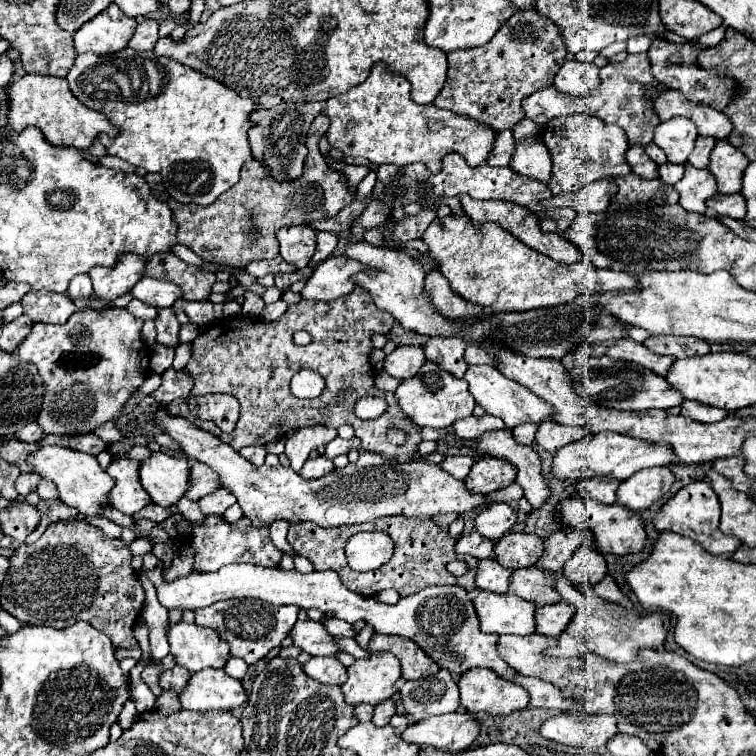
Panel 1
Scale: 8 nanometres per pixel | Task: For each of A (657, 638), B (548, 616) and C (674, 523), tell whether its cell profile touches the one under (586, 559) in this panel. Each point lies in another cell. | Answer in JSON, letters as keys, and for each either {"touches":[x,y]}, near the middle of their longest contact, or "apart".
{"A":{"touches":[574,581]},"B":"apart","C":"apart"}

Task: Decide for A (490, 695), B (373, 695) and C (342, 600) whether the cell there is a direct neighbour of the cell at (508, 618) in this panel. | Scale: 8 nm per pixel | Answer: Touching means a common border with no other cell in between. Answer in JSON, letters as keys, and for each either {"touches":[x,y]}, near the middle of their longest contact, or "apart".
{"A":"apart","B":"apart","C":{"touches":[478,619]}}

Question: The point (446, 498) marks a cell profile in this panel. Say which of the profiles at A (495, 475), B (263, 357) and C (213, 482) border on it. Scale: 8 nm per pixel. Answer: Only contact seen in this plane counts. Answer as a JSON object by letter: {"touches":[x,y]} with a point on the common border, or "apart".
{"A":{"touches":[474,491]},"B":{"touches":[201,429]},"C":{"touches":[211,469]}}

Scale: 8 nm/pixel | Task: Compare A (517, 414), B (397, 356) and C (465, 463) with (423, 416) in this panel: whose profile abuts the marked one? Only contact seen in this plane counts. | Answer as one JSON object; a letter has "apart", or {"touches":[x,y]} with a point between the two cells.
{"A":{"touches":[469,391]},"B":{"touches":[415,374]},"C":"apart"}

